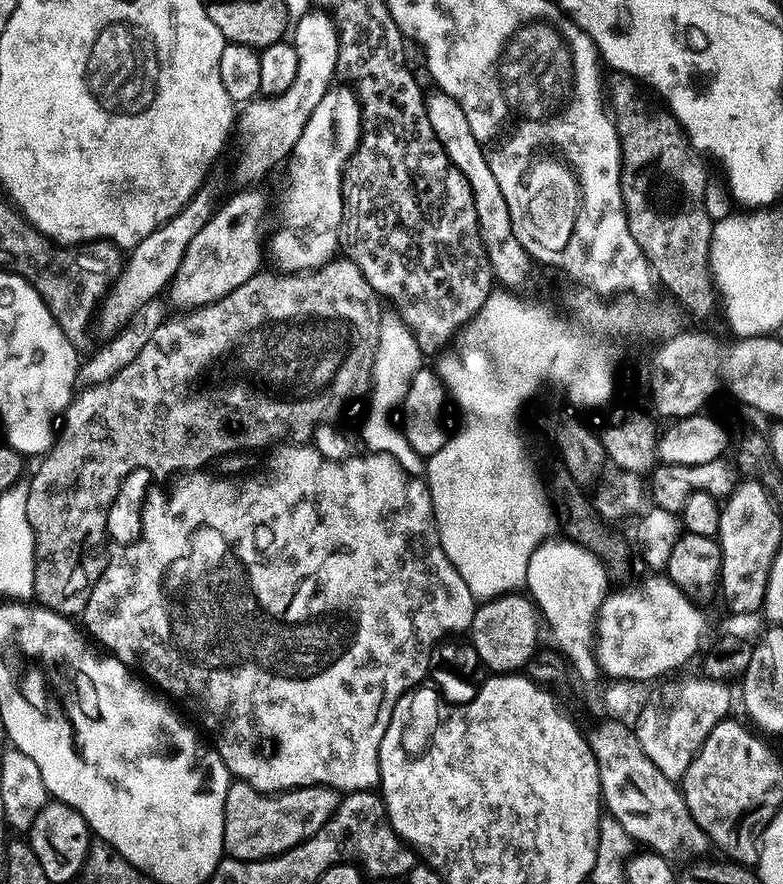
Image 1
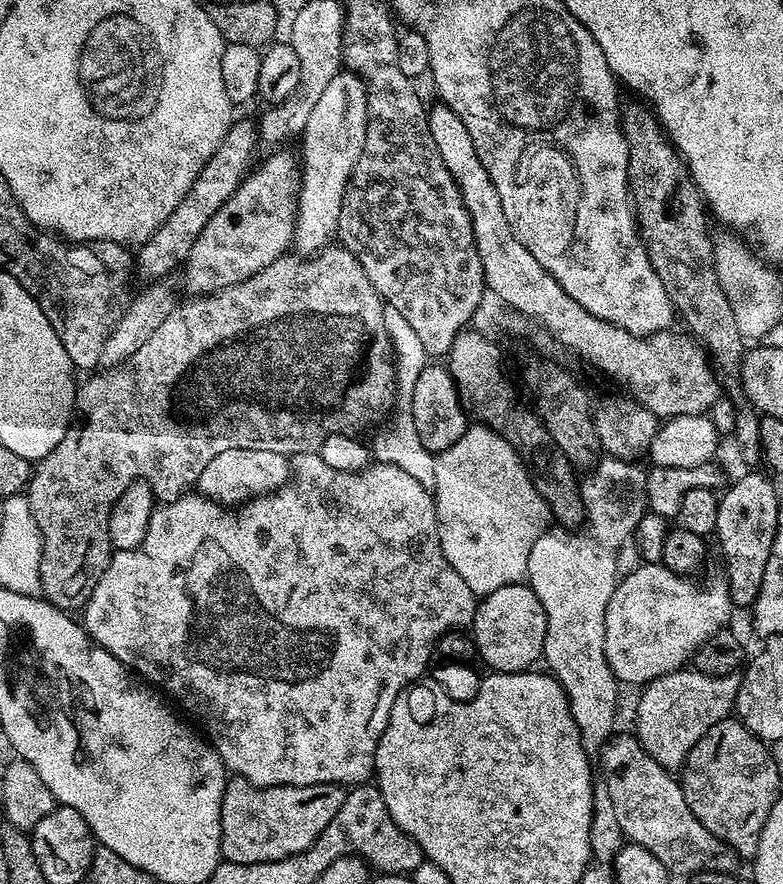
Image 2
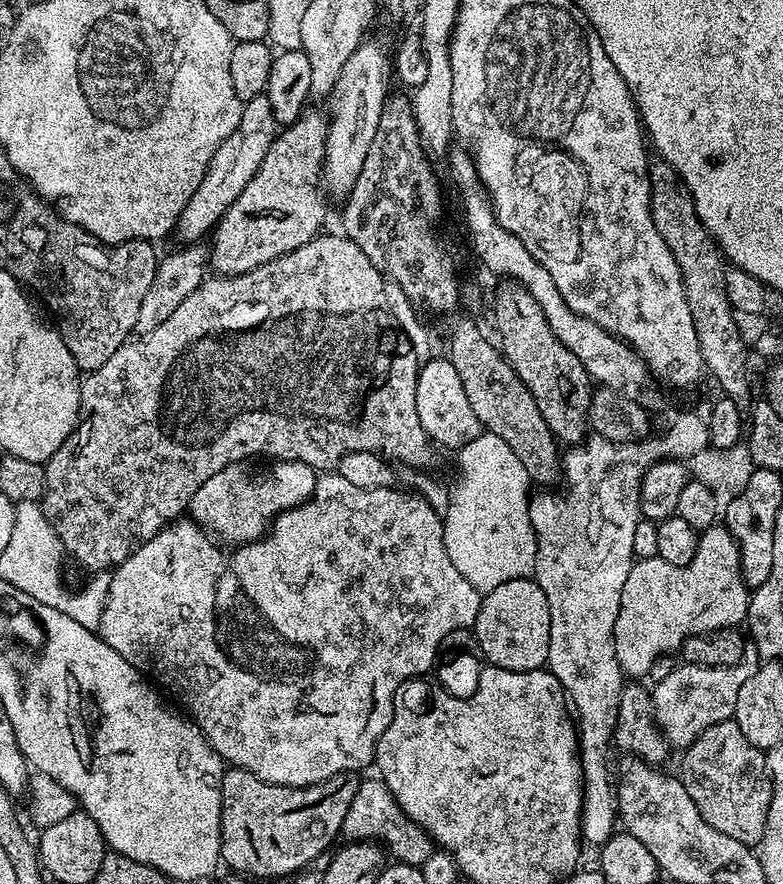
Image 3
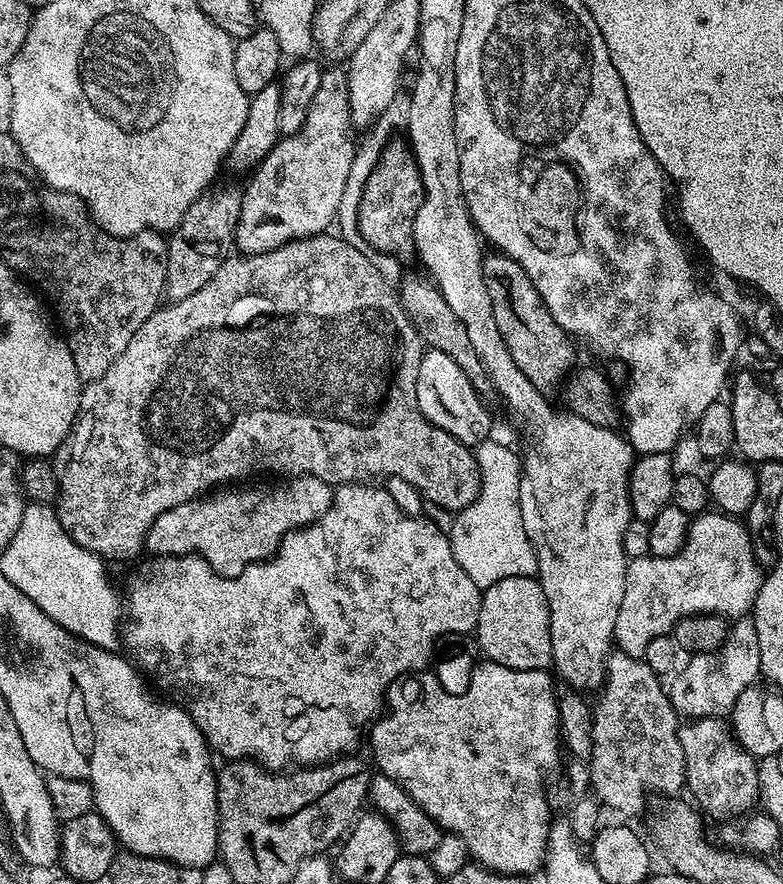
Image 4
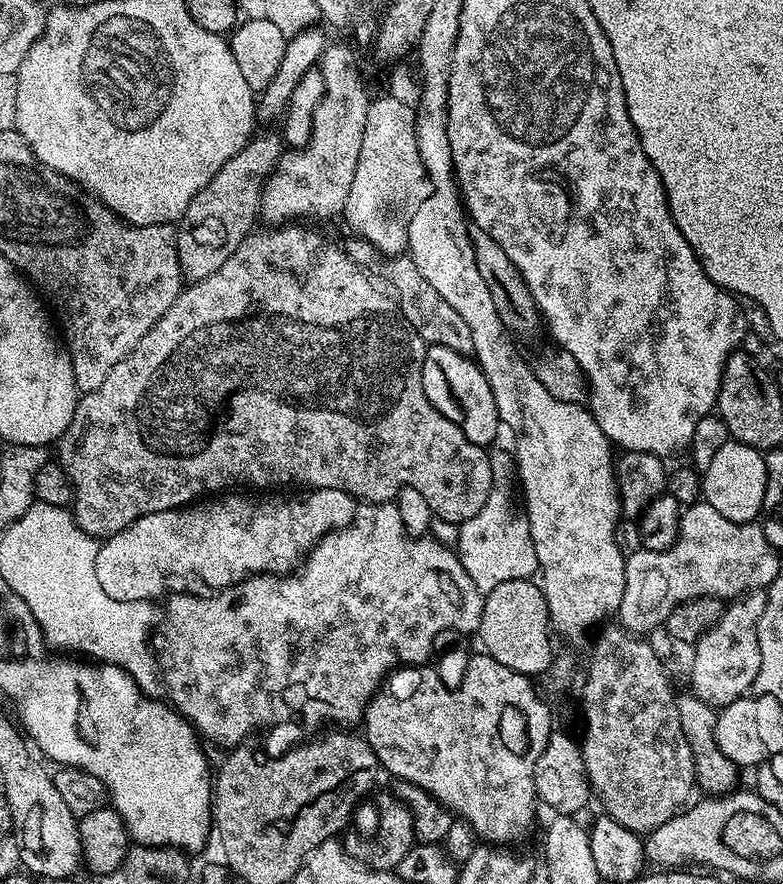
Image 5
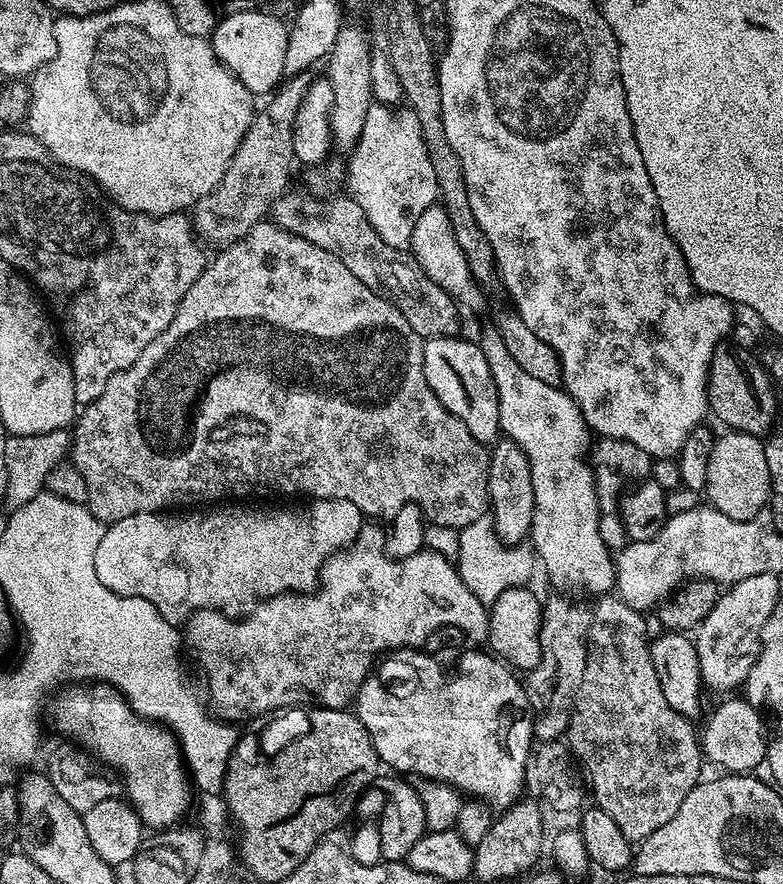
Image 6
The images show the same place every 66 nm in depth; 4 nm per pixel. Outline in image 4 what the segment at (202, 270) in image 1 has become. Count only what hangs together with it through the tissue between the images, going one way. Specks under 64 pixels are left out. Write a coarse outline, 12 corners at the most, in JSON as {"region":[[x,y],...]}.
{"region":[[348,73],[242,188],[237,253],[333,227],[350,178]]}

